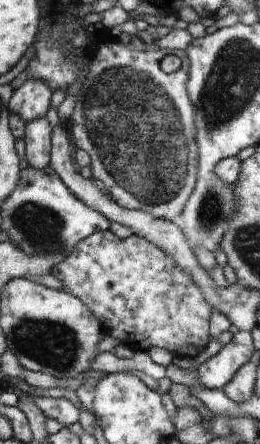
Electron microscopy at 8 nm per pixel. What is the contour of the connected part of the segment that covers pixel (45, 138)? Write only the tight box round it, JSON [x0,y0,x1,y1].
[25,117,54,170]

